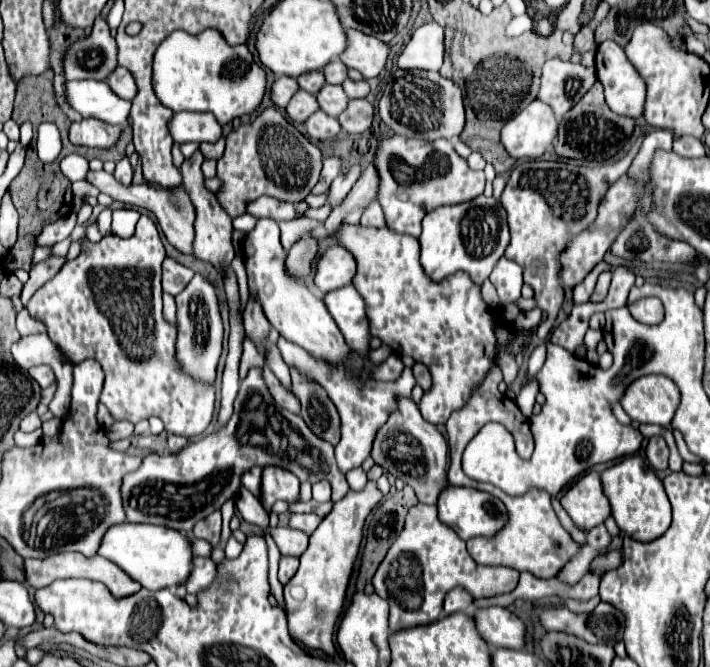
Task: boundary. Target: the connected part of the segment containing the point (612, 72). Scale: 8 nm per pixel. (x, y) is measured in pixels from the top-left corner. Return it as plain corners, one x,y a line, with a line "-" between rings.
606,40
598,46
596,52
596,78
604,86
604,96
606,104
610,106
612,112
628,118
640,118
644,112
644,98
646,98
646,86
644,80
638,76
636,68
628,62
622,46
618,46
612,40

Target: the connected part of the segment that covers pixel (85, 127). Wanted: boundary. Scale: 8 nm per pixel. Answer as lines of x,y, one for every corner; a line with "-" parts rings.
82,120
70,126
70,142
76,146
88,146
88,148
108,150
116,146
120,134
122,134
120,126
112,126
100,120

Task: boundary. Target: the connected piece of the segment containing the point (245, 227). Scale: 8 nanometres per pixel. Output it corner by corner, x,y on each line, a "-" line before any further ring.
242,214
242,216
234,218
234,228
240,230
240,232
244,232
244,234
248,234
248,232
256,226
256,222
258,222
256,216
252,216
252,214

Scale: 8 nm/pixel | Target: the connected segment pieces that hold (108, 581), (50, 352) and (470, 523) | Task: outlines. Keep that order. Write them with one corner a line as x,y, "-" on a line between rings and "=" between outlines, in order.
60,552
60,554
48,556
48,558
42,558
42,560
28,558
28,560
24,560
24,574
26,574
24,584
32,586
32,588
44,588
60,578
88,578
88,580
96,580
96,582
106,584
114,596
128,596
128,594
134,594
140,590
140,584
136,580
132,580
124,570
120,570
110,560
104,560
102,556
86,558
76,552
=
48,334
22,336
16,344
12,344
12,356
14,363
23,371
38,364
52,366
58,378
58,390
48,408
56,418
62,418
68,412
68,404
70,404
72,364
60,354
60,350
54,346
=
448,486
438,500
438,512
440,520
456,530
460,538
470,540
474,536
484,536
492,538
492,534
498,534
504,528
504,522
508,522
508,510
506,506
492,494
474,490
474,488
458,488
458,486

